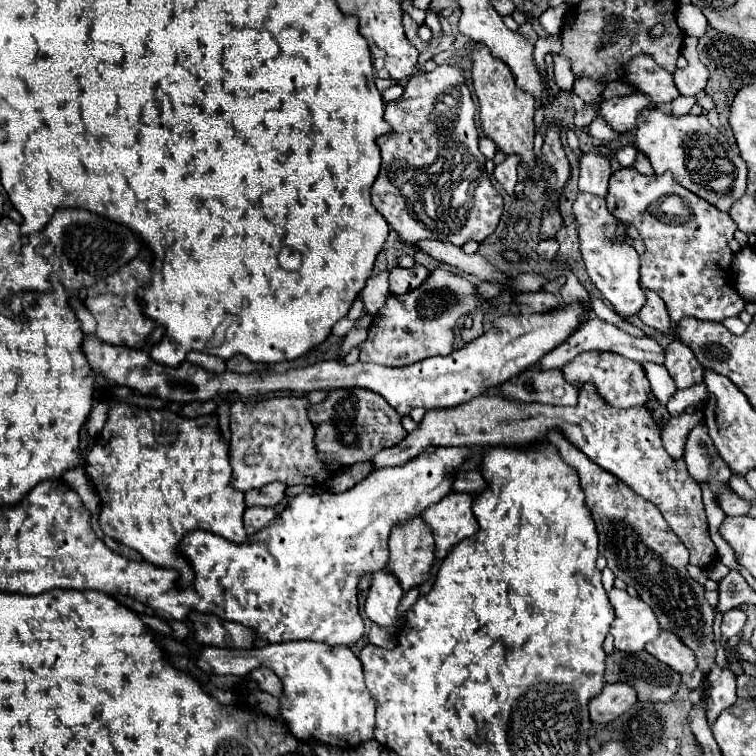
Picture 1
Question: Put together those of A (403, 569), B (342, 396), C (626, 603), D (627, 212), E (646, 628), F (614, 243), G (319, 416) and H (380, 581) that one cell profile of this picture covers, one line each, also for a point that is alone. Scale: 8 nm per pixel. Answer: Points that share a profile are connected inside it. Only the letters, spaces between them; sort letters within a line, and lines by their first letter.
A
B G
C E
D
F
H

